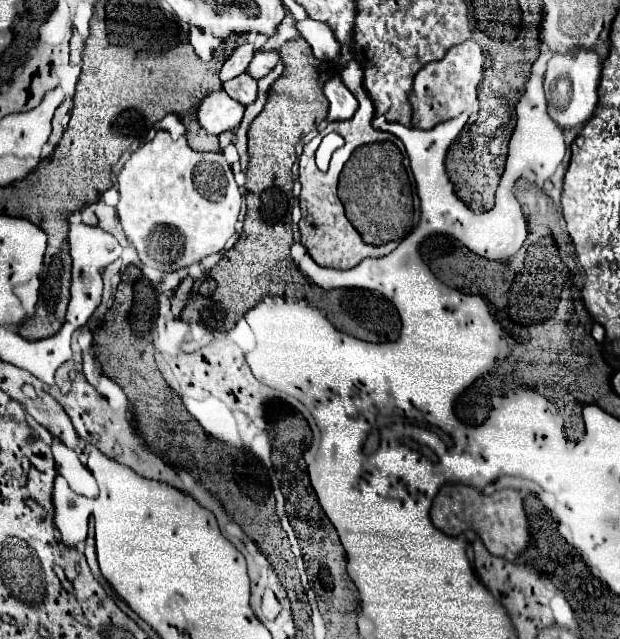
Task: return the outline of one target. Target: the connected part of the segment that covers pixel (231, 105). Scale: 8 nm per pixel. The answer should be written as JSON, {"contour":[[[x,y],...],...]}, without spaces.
{"contour":[[[216,91],[204,97],[204,101],[198,107],[198,121],[200,125],[212,133],[220,135],[224,131],[230,131],[240,125],[244,113],[244,105],[234,101],[228,93]]]}

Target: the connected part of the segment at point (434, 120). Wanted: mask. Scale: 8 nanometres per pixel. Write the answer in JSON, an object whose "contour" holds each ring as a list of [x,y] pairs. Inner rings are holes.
{"contour":[[[478,43],[456,45],[444,55],[444,59],[424,65],[414,75],[414,85],[408,97],[412,105],[412,125],[418,129],[432,129],[440,121],[458,117],[470,105],[470,101],[476,99],[476,89],[484,73],[484,57],[480,55],[482,49]]]}

